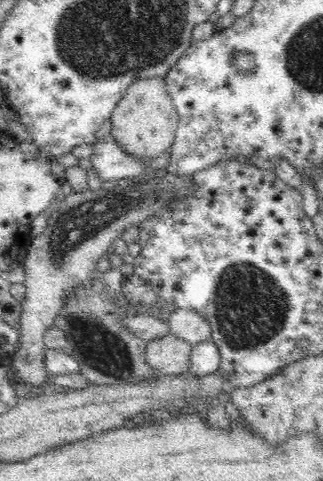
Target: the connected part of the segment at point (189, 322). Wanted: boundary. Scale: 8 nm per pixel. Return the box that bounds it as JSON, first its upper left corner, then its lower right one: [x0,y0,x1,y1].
[169,309,211,347]

